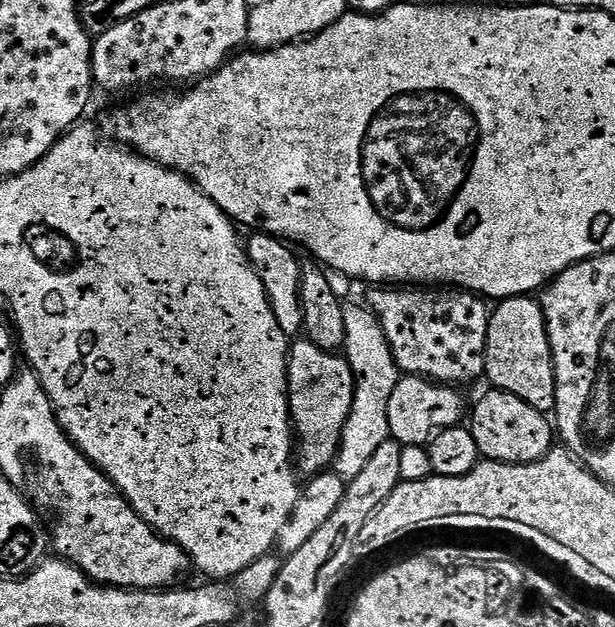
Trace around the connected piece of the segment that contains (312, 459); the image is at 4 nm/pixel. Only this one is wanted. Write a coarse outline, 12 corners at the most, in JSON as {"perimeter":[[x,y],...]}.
{"perimeter":[[307,338],[290,348],[298,464],[336,459],[356,384],[343,355]]}

